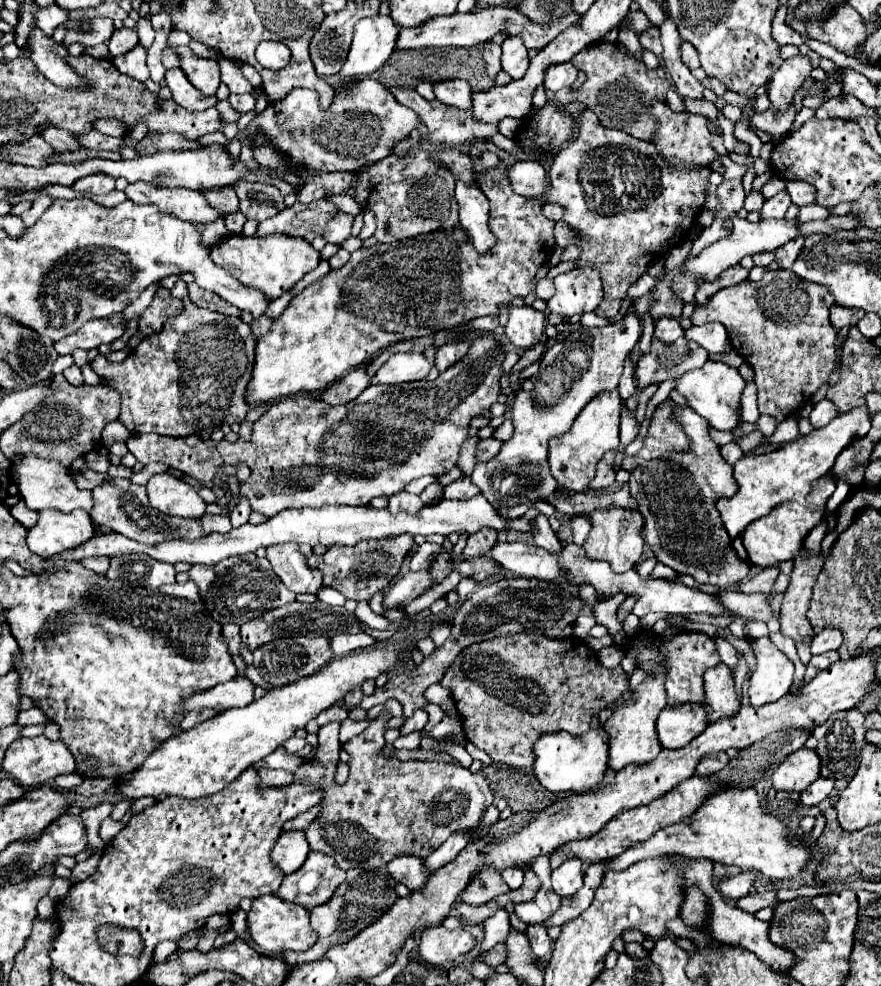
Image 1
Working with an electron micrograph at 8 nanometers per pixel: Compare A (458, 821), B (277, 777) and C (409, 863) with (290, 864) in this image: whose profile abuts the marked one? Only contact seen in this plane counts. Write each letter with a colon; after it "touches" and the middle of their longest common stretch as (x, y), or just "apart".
A: touches (307, 841)
B: apart
C: apart

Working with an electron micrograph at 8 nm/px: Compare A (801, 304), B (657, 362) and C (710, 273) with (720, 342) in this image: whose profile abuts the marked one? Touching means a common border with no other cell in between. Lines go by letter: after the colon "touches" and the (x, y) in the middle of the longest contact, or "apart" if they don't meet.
A: touches (720, 324)
B: touches (697, 343)
C: apart

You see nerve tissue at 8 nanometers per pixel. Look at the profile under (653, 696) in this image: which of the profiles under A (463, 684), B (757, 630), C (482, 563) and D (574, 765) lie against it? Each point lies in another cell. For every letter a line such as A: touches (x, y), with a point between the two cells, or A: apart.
A: touches (628, 682)
B: apart
C: apart
D: touches (608, 743)

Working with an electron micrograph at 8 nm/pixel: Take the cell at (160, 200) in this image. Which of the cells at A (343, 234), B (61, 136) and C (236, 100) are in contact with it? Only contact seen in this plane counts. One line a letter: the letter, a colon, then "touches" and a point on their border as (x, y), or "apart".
A: apart
B: apart
C: apart

